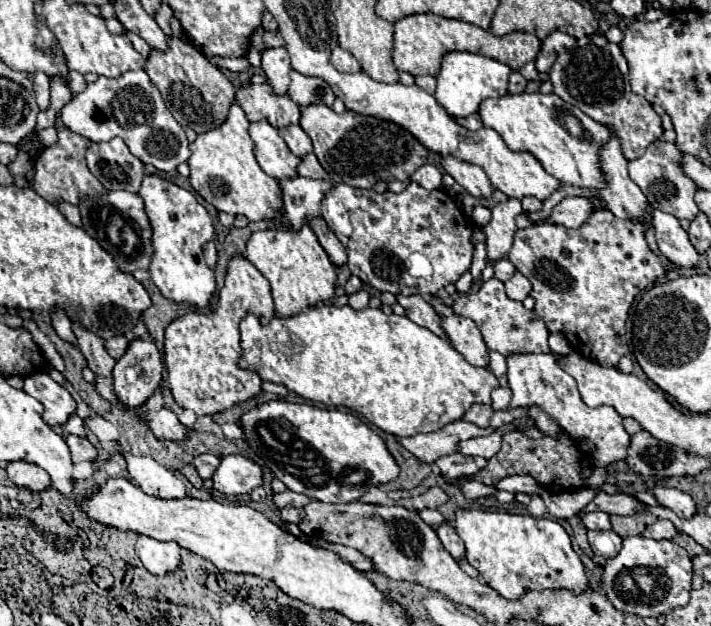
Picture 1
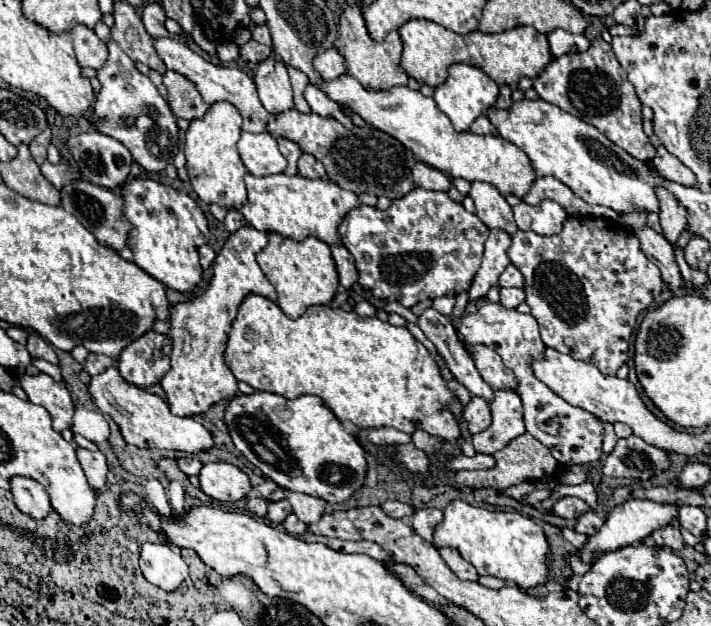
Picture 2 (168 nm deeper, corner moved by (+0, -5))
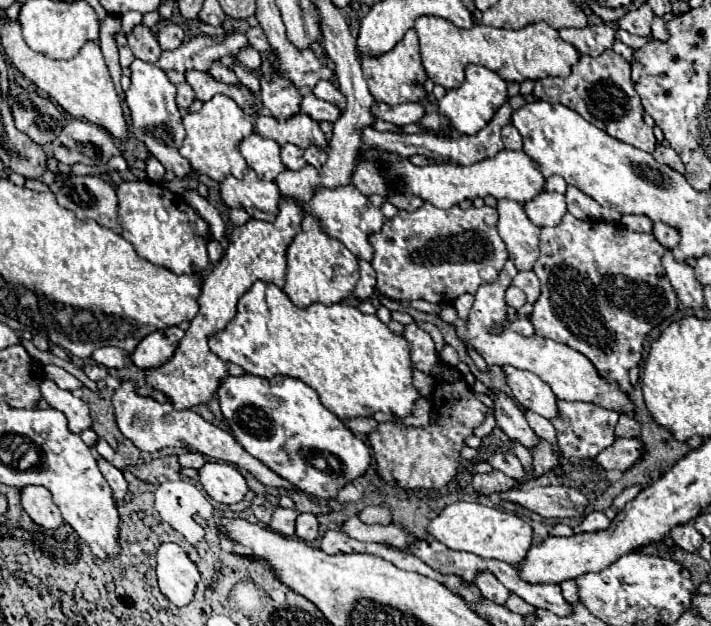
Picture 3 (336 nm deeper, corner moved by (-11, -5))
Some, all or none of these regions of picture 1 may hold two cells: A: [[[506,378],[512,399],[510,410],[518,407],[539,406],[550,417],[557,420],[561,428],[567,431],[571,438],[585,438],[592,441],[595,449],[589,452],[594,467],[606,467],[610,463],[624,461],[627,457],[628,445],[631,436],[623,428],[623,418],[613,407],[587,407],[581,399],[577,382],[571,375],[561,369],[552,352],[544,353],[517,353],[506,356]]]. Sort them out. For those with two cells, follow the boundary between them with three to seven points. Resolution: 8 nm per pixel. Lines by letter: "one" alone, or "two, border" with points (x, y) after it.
A: one

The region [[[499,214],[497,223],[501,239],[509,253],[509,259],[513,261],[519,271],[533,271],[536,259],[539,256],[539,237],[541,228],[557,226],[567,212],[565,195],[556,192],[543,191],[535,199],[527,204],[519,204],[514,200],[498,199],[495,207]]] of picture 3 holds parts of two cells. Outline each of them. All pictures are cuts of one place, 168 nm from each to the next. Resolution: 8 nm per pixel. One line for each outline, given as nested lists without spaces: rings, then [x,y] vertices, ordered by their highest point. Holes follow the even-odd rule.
[[[543,191],[523,205],[525,215],[538,228],[557,226],[567,212],[565,195]]]
[[[498,199],[495,207],[499,214],[497,223],[501,239],[519,271],[533,271],[539,256],[541,229],[525,215],[523,204],[514,200]]]

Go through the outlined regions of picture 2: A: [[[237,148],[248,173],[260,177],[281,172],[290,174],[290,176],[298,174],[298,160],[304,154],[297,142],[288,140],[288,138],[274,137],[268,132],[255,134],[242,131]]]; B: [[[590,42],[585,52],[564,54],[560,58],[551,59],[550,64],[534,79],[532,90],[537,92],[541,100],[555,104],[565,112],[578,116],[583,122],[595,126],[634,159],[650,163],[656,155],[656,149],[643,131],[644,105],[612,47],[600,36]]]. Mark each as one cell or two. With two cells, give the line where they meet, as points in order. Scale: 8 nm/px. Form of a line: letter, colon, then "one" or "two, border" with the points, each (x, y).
A: two, border (276, 137), (278, 150), (286, 160), (284, 171)
B: one

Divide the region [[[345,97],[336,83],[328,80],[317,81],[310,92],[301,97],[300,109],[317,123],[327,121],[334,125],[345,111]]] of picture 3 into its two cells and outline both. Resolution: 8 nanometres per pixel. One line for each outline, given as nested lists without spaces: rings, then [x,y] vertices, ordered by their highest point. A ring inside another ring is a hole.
[[[328,80],[317,81],[314,88],[311,89],[311,94],[320,98],[321,100],[326,100],[329,104],[332,104],[333,107],[338,107],[340,113],[345,111],[345,97],[340,89],[338,89],[336,83],[332,83]]]
[[[304,92],[303,97],[301,97],[300,109],[304,115],[310,116],[317,123],[327,121],[334,125],[334,122],[341,116],[338,107],[333,107],[326,100],[316,98],[311,92]]]

